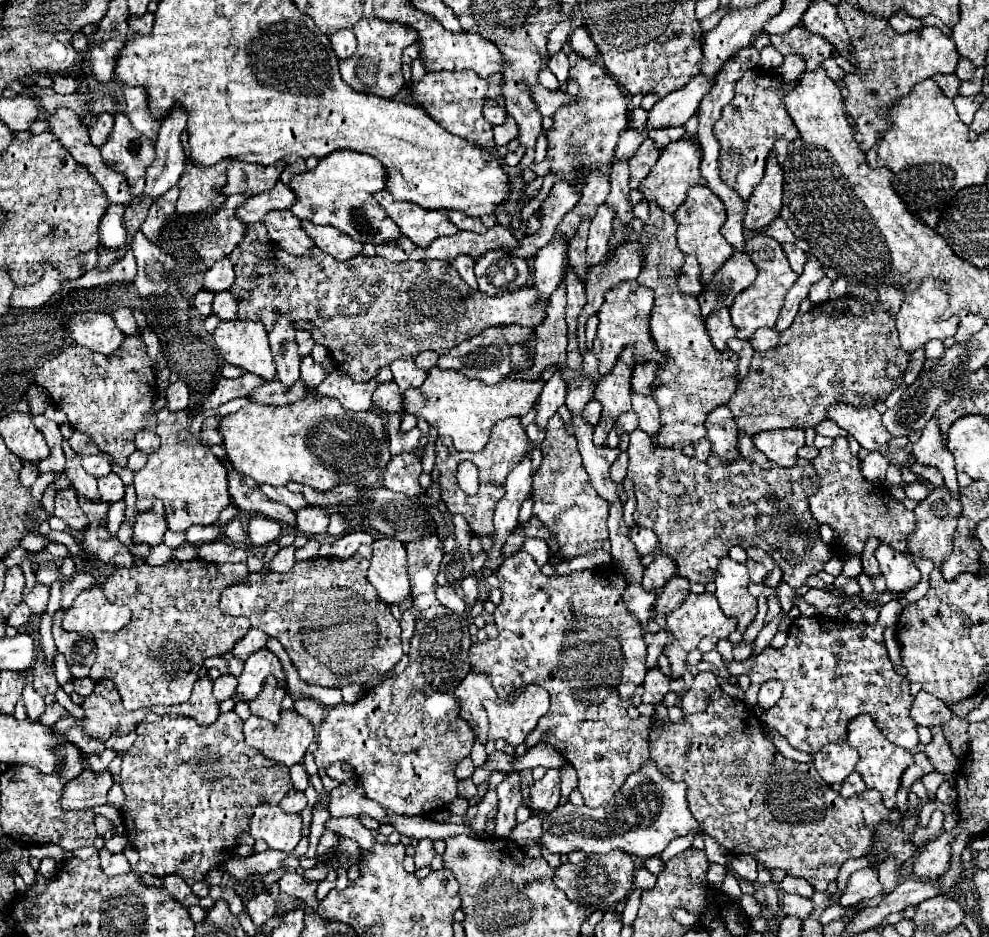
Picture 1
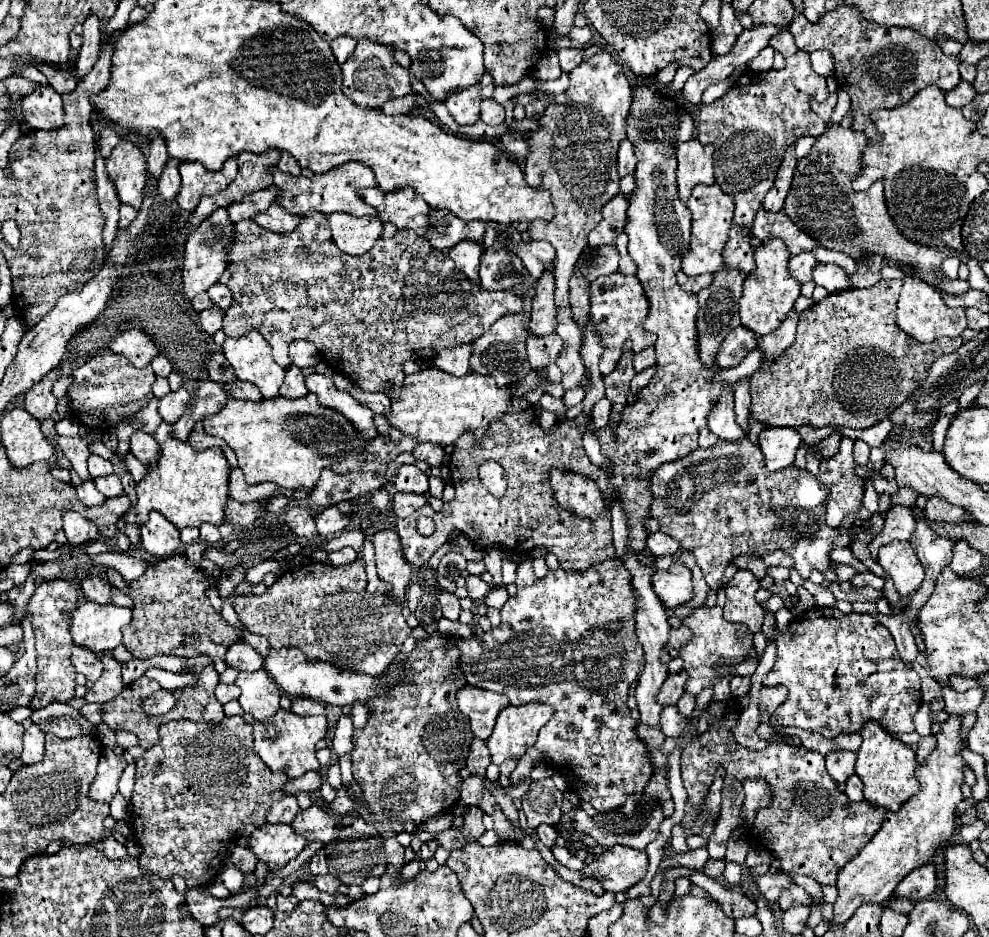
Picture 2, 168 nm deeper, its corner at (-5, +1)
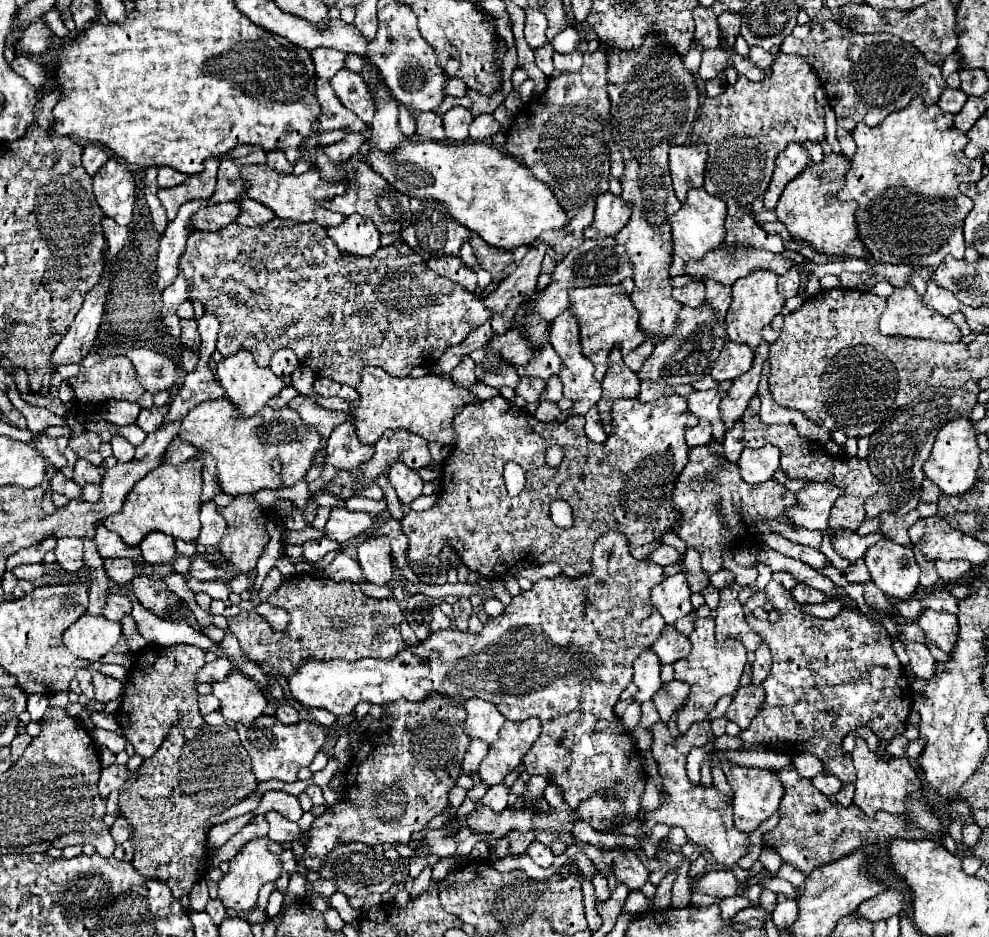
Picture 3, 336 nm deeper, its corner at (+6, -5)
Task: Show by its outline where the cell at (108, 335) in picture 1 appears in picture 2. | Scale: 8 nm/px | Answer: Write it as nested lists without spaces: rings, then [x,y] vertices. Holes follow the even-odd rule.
[[[125,330],[119,332],[111,344],[109,344],[111,352],[119,352],[123,356],[127,356],[127,360],[135,366],[135,368],[143,368],[145,364],[151,362],[153,356],[159,354],[157,346],[151,342],[151,338],[147,338],[147,334],[143,334],[141,330]]]

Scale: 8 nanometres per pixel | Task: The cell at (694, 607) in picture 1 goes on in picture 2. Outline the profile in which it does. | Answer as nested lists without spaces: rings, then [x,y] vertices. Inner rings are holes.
[[[719,606],[715,608],[697,608],[689,616],[681,618],[681,624],[687,626],[693,632],[693,638],[679,648],[679,658],[683,660],[683,670],[689,674],[685,690],[693,696],[697,696],[705,686],[713,686],[717,674],[713,672],[713,666],[731,666],[737,662],[743,662],[749,648],[753,646],[753,634],[745,624],[731,624],[723,618],[723,610]]]

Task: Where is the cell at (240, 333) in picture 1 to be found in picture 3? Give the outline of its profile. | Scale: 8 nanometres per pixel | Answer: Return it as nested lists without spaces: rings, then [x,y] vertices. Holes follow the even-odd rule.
[[[240,350],[240,352],[224,358],[216,368],[216,378],[218,378],[220,386],[226,390],[226,398],[238,410],[238,418],[248,418],[248,416],[256,414],[284,386],[284,382],[270,368],[260,368],[248,350]]]

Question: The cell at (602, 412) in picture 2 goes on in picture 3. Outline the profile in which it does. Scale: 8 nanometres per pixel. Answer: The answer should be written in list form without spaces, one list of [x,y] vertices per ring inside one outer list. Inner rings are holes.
[[[592,408],[588,414],[586,414],[586,436],[592,440],[592,442],[598,442],[598,444],[602,444],[602,442],[606,442],[606,432],[604,432],[604,428],[602,428],[602,422],[600,422],[600,414],[598,414],[598,410],[596,408]]]

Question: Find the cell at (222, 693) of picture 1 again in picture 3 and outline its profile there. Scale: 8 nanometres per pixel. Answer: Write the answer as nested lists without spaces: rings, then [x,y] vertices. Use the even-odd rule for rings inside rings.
[[[208,694],[208,696],[200,696],[200,698],[198,698],[198,708],[200,708],[200,714],[206,716],[206,714],[218,710],[218,708],[220,708],[220,702],[218,702],[218,698],[212,696],[212,694]]]

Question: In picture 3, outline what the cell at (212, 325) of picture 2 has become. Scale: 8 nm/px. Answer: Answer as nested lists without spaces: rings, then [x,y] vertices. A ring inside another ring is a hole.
[[[180,320],[180,328],[182,328],[182,344],[190,350],[198,350],[200,348],[200,334],[198,334],[196,320]]]

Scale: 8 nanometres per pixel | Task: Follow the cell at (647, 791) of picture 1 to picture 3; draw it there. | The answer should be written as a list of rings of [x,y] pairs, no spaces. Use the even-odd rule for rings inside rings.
[[[644,650],[636,660],[634,660],[634,676],[632,682],[640,688],[640,692],[634,696],[636,702],[646,702],[654,696],[656,690],[660,690],[662,680],[660,680],[660,660],[652,650]]]

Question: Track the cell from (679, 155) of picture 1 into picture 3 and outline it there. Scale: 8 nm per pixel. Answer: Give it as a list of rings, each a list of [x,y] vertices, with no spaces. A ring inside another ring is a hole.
[[[706,144],[672,146],[670,174],[672,174],[672,184],[680,202],[686,202],[686,192],[690,188],[700,188],[704,184],[706,158],[708,158]]]

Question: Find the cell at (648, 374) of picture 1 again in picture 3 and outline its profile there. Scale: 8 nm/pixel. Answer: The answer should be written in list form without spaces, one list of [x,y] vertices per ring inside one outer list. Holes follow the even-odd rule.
[[[646,340],[646,342],[640,344],[636,350],[632,350],[630,354],[624,356],[624,364],[626,364],[632,372],[638,372],[640,366],[644,364],[644,360],[652,354],[652,350],[654,350],[654,342],[652,342],[652,340]]]

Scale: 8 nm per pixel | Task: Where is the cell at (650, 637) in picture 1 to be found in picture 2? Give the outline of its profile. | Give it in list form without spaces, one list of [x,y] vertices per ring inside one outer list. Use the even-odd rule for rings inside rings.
[[[681,626],[681,628],[671,628],[671,634],[669,634],[669,642],[667,642],[667,648],[663,648],[663,656],[661,660],[667,662],[669,658],[677,656],[677,650],[683,642],[687,642],[691,638],[691,630]]]

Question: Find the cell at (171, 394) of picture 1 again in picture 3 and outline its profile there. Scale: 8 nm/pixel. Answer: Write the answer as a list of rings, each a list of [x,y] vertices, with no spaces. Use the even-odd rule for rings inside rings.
[[[168,404],[166,406],[152,406],[152,408],[146,408],[146,410],[140,410],[136,424],[144,432],[156,432],[162,426],[166,414],[168,414]]]

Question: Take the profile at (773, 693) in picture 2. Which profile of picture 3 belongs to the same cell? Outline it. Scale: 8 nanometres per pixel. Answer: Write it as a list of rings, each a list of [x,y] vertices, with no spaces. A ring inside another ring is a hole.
[[[762,686],[738,688],[732,704],[726,710],[726,718],[730,722],[738,724],[740,728],[746,728],[750,724],[750,720],[756,716],[756,710],[762,706],[762,702],[764,702]]]

